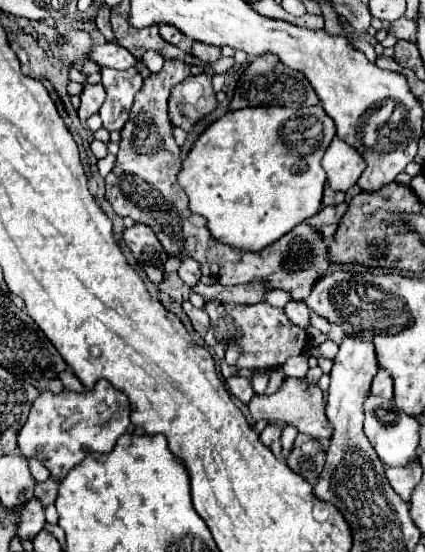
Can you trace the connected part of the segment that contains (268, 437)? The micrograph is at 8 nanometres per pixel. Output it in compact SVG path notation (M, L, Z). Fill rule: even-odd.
M268 424L260 434L260 442L264 442L276 456L282 454L282 444L280 444L280 432L282 432L282 426L278 424Z

